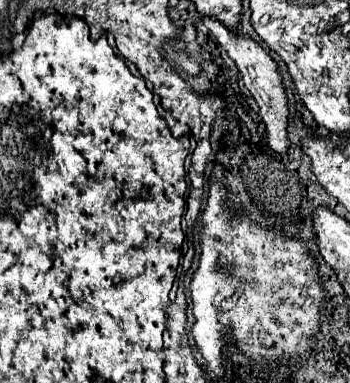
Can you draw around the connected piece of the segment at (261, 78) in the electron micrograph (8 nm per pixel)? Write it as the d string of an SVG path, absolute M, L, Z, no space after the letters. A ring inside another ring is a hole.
M206 16L202 20L204 20L204 26L216 36L218 44L236 62L246 88L252 92L254 100L258 102L258 106L260 106L260 118L266 124L266 134L268 134L268 146L270 146L270 150L274 150L278 154L284 154L288 150L288 138L286 138L286 126L288 126L288 108L286 108L286 102L288 102L288 98L286 98L286 92L284 92L284 86L282 86L282 78L278 74L276 62L250 36L240 34L240 32L232 32L228 26L224 26L220 20L216 20L212 16Z

